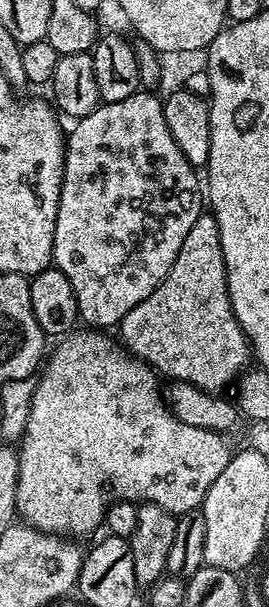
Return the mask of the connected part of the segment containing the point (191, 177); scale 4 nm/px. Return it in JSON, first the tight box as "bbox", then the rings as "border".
{"bbox":[52,89,204,329],"border":[[[139,89],[124,101],[102,103],[71,127],[74,128],[69,128],[66,140],[52,263],[72,281],[79,320],[90,329],[114,329],[128,309],[136,309],[168,277],[184,237],[188,237],[196,217],[204,214],[200,175],[172,141],[164,121],[162,99],[157,94]]]}

